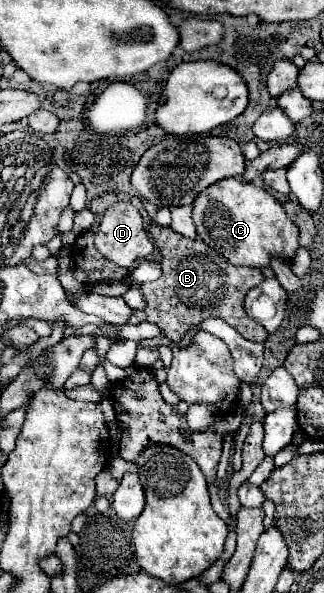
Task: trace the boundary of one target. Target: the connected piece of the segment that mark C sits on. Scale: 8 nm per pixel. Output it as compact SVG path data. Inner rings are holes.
M221 179L221 183L213 183L213 187L207 187L195 199L193 221L199 237L233 265L263 269L269 267L273 257L289 263L299 249L299 231L295 223L287 217L281 203L255 183L241 183L239 179Z

